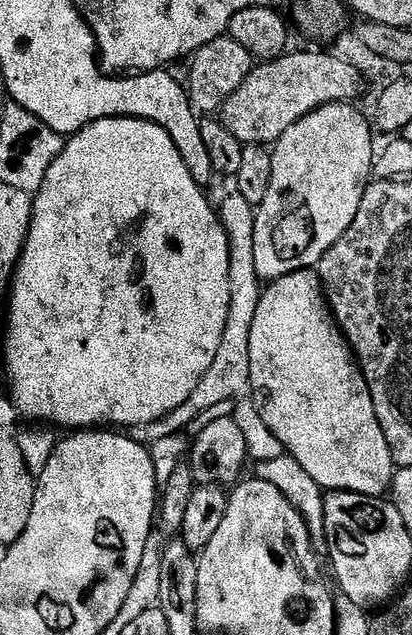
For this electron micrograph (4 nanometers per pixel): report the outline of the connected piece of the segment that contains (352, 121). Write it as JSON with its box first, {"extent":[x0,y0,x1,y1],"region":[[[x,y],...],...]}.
{"extent":[254,104,375,253],"region":[[[326,104],[321,108],[301,118],[296,124],[292,124],[292,128],[288,128],[288,132],[284,132],[284,136],[280,136],[278,142],[273,143],[272,153],[270,155],[270,183],[268,184],[268,192],[264,196],[264,200],[256,207],[254,215],[254,242],[255,248],[260,248],[260,244],[268,244],[272,248],[272,238],[278,238],[278,222],[292,222],[296,218],[304,218],[306,214],[312,218],[312,222],[318,222],[316,226],[316,242],[324,242],[324,253],[328,251],[344,236],[344,232],[348,232],[348,228],[356,220],[358,209],[362,203],[362,197],[366,191],[366,186],[372,180],[372,171],[375,169],[374,162],[374,138],[370,135],[372,126],[365,122],[356,111],[353,110],[353,105],[350,104]]]}

